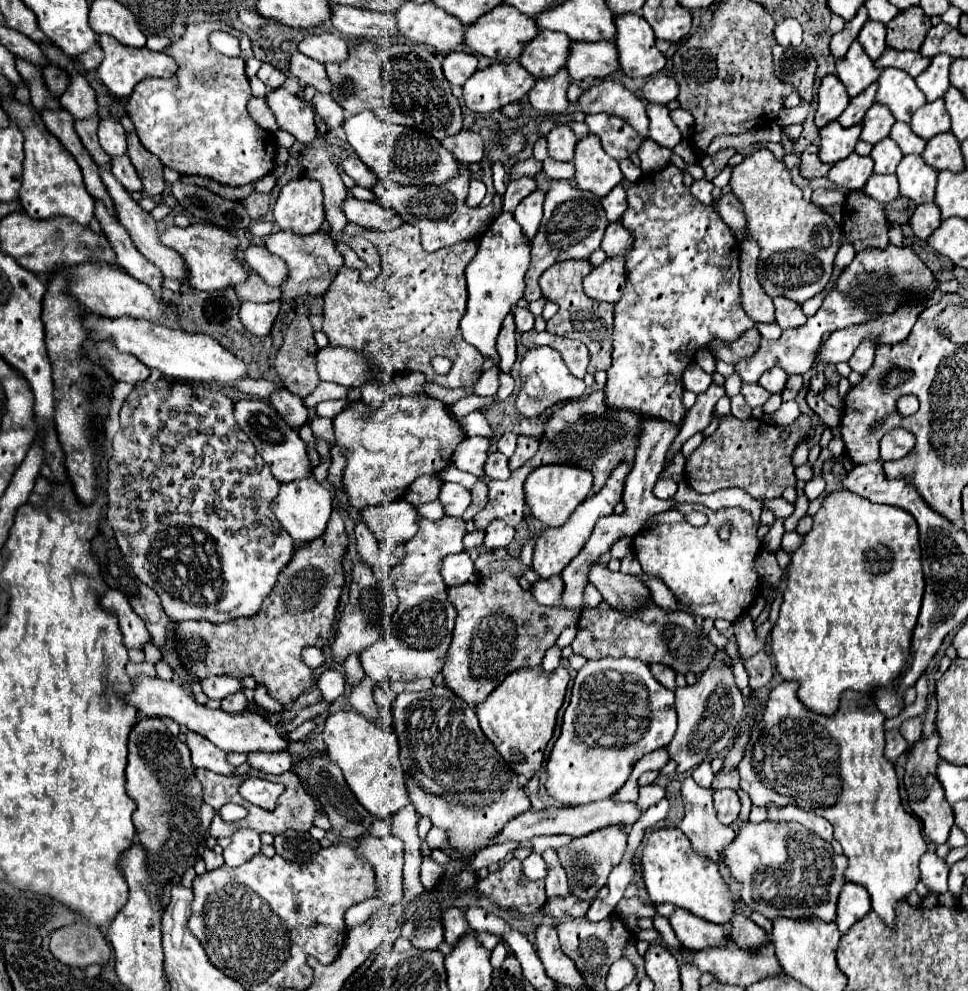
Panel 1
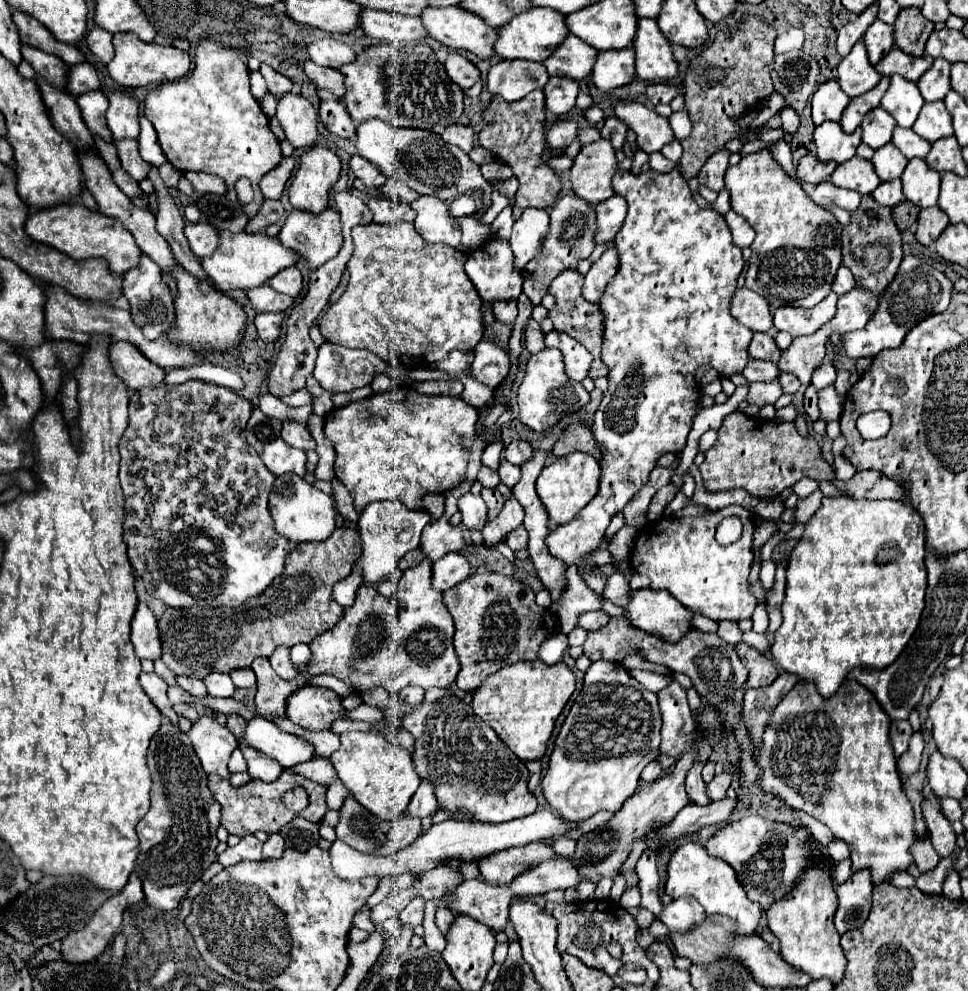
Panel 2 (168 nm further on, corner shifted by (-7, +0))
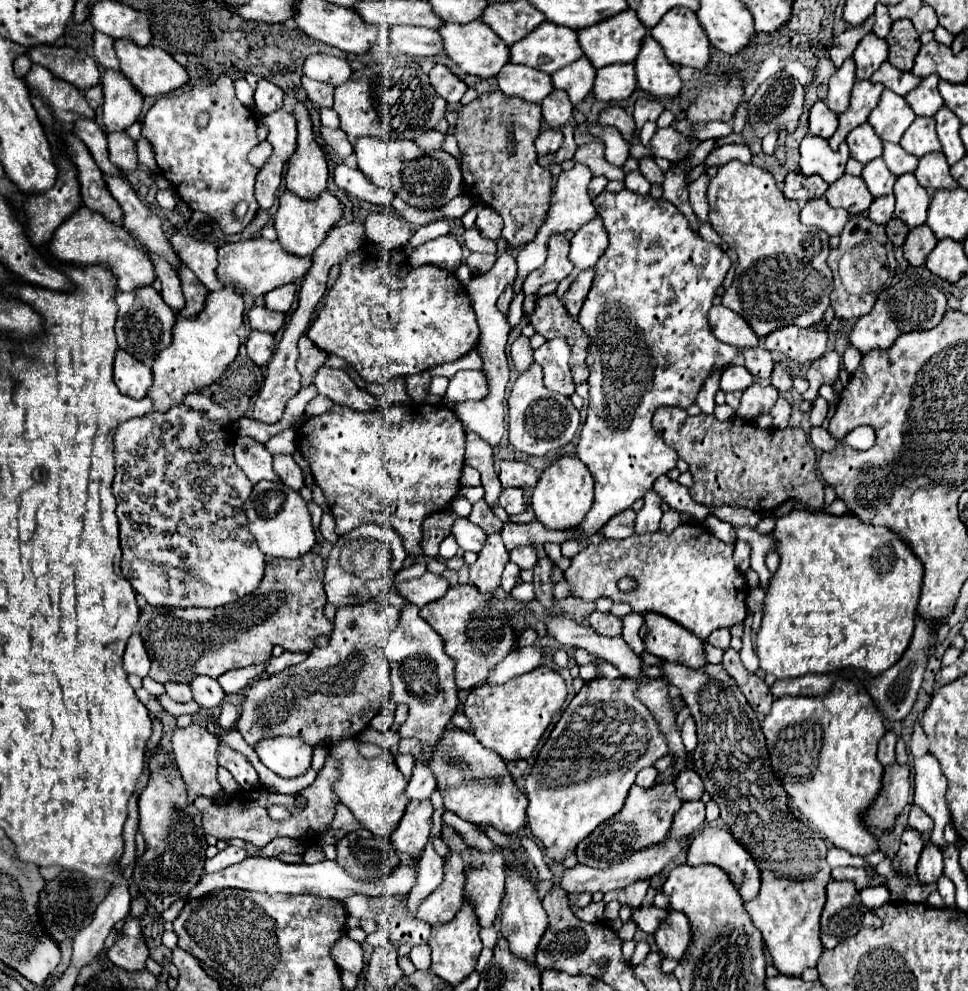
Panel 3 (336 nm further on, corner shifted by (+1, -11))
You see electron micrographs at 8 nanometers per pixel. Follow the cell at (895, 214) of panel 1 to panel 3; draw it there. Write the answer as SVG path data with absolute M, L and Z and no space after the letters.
M891 218L885 228L887 228L887 236L889 236L889 240L893 242L893 246L901 246L901 244L905 242L909 228L907 228L907 224L905 224L903 220Z

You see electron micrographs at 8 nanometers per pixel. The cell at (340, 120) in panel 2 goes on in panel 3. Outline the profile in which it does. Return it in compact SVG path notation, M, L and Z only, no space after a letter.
M321 128L321 138L333 148L333 152L339 156L339 158L347 158L353 154L353 146L347 138L347 134L343 134L339 128Z

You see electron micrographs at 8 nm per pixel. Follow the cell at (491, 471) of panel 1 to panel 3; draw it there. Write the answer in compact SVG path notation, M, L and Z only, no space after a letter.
M507 488L499 496L499 504L507 514L521 514L529 508L529 500L523 496L523 490L519 488Z

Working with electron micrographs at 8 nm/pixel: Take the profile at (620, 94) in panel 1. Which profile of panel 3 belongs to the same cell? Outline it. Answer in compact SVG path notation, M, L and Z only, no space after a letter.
M673 126L657 130L657 134L653 136L649 148L653 150L653 156L665 158L671 164L683 160L689 150L691 150L691 138L683 136L681 132L677 132Z

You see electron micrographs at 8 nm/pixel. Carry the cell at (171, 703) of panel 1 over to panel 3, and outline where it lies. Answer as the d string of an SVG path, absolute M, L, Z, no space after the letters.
M297 736L261 740L255 746L255 752L259 754L261 762L281 778L303 776L309 770L313 756L313 748L307 746L305 740L299 740Z

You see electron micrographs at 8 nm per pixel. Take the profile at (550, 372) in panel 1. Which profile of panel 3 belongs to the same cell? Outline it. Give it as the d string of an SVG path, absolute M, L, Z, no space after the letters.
M531 364L529 370L515 380L507 404L509 404L509 442L529 456L545 456L547 452L569 444L579 428L579 412L575 410L575 406L567 396L561 396L545 388L539 364Z

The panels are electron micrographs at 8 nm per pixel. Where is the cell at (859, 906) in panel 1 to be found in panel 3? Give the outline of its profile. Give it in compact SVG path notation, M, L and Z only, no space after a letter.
M831 880L827 884L827 902L821 914L821 942L825 948L835 948L861 928L879 924L881 920L863 906L855 884L843 880Z

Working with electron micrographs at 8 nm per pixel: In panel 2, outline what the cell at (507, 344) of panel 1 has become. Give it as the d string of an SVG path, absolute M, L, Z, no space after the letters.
M499 301L493 305L493 309L495 309L495 317L499 321L503 321L509 327L515 325L515 317L517 317L517 303L515 301Z

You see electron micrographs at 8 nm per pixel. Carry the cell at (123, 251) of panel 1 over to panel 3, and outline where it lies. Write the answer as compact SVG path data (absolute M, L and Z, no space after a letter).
M137 288L133 292L117 290L115 300L119 306L117 326L115 326L119 348L129 352L131 356L135 356L141 362L147 362L147 360L153 360L155 356L159 356L159 352L163 348L167 348L173 340L171 330L177 322L177 314L163 302L163 298L159 296L159 292L155 288Z

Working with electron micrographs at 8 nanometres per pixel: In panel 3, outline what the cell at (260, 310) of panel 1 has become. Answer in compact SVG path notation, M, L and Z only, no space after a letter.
M253 330L253 332L249 334L247 354L249 354L249 358L251 358L257 366L269 364L273 352L275 352L275 338L273 338L271 334L257 332L257 330Z

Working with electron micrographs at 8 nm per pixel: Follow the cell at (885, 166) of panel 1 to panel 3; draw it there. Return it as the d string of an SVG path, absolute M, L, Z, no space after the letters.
M875 158L869 164L863 166L863 174L861 178L865 180L869 192L879 198L879 196L887 196L893 194L893 184L895 184L895 176L891 176L889 168L885 166L883 158Z

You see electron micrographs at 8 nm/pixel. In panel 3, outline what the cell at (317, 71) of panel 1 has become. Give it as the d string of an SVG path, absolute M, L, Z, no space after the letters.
M303 76L303 88L307 90L309 100L315 102L319 108L333 108L333 92L335 92L333 84L317 82L317 80Z

